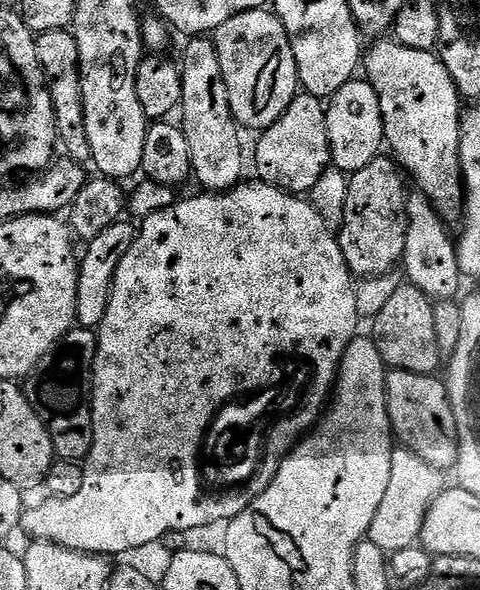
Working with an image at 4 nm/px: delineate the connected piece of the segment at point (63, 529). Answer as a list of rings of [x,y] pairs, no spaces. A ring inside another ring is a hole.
[[[260,179],[246,180],[238,183],[225,193],[202,192],[202,197],[179,199],[167,211],[155,211],[155,215],[144,218],[137,229],[135,243],[131,243],[131,251],[123,255],[123,263],[119,263],[119,271],[115,271],[113,290],[107,303],[107,315],[103,315],[103,323],[96,329],[97,354],[93,360],[93,446],[83,462],[83,488],[71,499],[49,497],[42,505],[26,508],[21,514],[21,529],[33,541],[49,541],[53,545],[62,545],[65,549],[74,549],[80,553],[129,553],[132,549],[141,549],[144,545],[153,545],[160,537],[168,533],[185,533],[188,529],[201,529],[204,525],[217,525],[233,521],[251,503],[256,495],[253,493],[237,493],[237,497],[221,497],[221,501],[205,501],[201,493],[197,493],[197,473],[193,473],[193,453],[197,453],[197,441],[201,441],[201,429],[205,429],[205,421],[209,421],[209,413],[229,397],[229,393],[241,393],[241,389],[253,389],[253,385],[265,385],[269,377],[273,377],[273,357],[277,353],[289,353],[289,349],[297,349],[297,353],[309,353],[317,365],[321,365],[321,373],[337,373],[341,365],[343,351],[358,336],[357,321],[357,286],[353,272],[347,267],[347,259],[343,259],[341,243],[336,232],[333,233],[330,222],[322,210],[314,207],[312,200],[301,195],[284,193],[279,187],[268,185]]]

